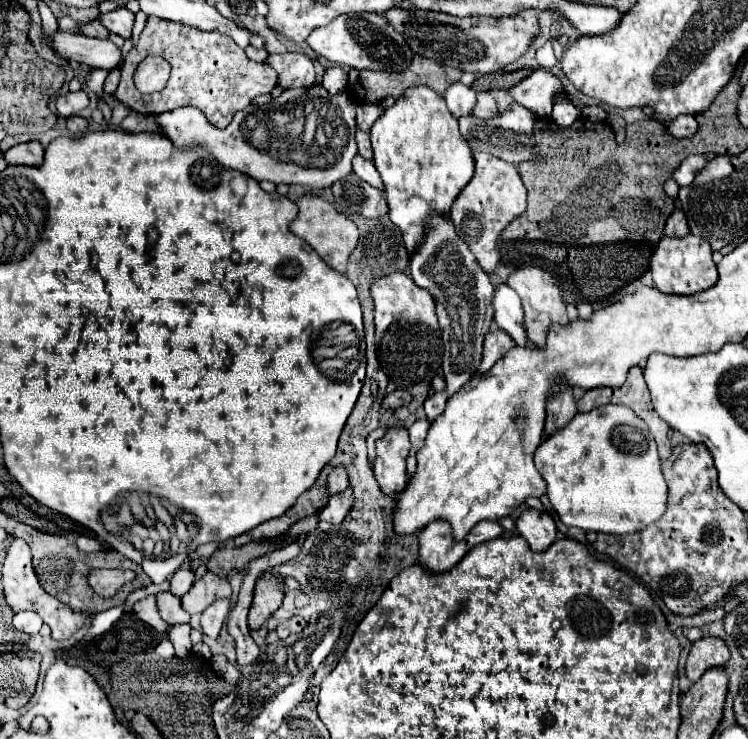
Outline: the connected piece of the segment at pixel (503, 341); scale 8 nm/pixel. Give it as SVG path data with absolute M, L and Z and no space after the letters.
M493 329L485 335L485 347L483 347L483 361L479 367L479 373L489 371L497 359L501 359L507 349L515 347L515 341L511 341L511 337L507 337L507 333L503 333L501 329Z

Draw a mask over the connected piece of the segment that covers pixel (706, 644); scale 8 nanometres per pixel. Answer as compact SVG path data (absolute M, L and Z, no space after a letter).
M703 637L691 645L687 657L687 677L695 683L709 667L725 665L729 661L729 649L719 637Z

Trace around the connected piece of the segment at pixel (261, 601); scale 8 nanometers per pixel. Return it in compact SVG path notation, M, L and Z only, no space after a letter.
M267 571L257 579L249 611L249 629L259 629L281 607L283 589L283 577L275 571Z

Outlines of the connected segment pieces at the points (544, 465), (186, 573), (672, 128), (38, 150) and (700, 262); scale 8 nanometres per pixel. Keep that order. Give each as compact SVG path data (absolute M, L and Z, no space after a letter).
M603 405L597 409L591 409L587 413L577 413L571 423L567 423L567 427L563 427L561 431L557 431L555 435L551 435L547 441L543 441L535 453L535 465L537 471L543 475L543 479L547 481L547 495L551 499L553 509L557 511L559 519L567 525L567 527L579 527L585 531L597 531L597 533L611 533L611 535L627 535L627 533L637 533L641 529L645 529L647 525L655 523L667 509L667 483L663 479L661 473L661 459L657 453L657 445L655 439L651 437L651 431L647 429L645 423L641 423L641 419L627 407L627 405Z
M179 569L179 571L173 575L173 579L171 579L171 593L177 595L177 597L181 597L183 593L189 591L189 587L193 585L193 581L195 581L193 571L189 571L189 569Z
M679 115L677 119L673 119L669 125L667 125L667 131L673 135L673 137L693 137L697 133L699 125L697 125L697 119L691 117L691 115Z
M39 141L15 145L7 151L7 161L11 165L41 165L43 163L43 147Z
M691 233L687 237L661 237L655 245L649 267L653 273L655 287L663 293L693 295L693 293L701 293L717 283L717 267L711 259L709 241L703 241L701 237L695 237Z

